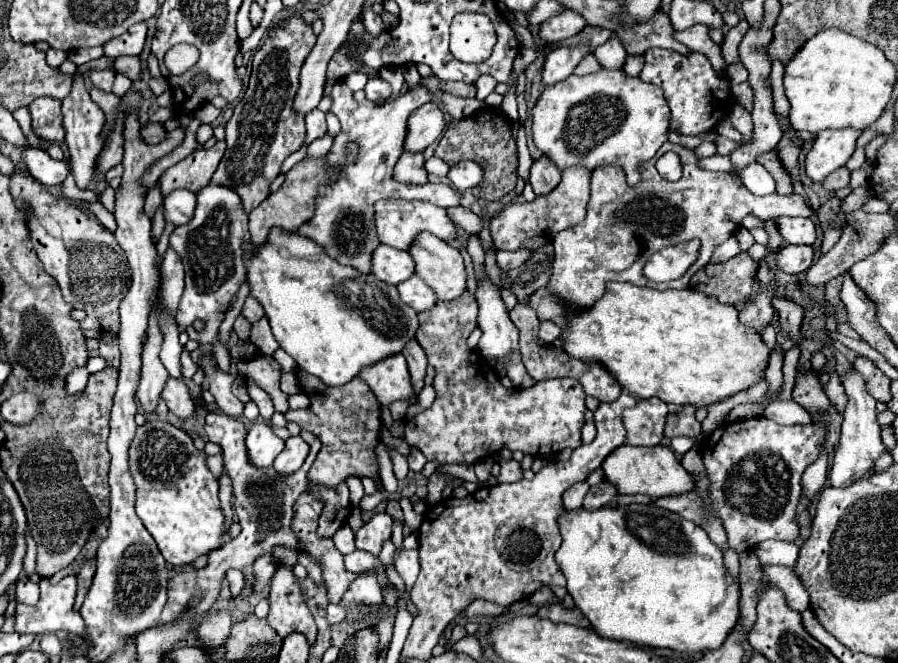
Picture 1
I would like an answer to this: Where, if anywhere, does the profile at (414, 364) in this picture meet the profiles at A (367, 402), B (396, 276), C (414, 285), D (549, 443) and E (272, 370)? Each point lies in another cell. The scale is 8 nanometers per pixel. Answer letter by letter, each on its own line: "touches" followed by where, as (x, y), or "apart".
A: apart
B: apart
C: apart
D: touches (422, 349)
E: apart

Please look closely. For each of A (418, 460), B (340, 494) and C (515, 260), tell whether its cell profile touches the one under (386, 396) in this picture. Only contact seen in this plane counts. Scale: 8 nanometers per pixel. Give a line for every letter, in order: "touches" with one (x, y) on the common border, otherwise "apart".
A: apart
B: apart
C: apart

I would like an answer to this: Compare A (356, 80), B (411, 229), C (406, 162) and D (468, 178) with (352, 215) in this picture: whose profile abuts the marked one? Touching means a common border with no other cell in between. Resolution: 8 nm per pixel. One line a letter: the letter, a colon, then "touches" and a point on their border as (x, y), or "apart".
A: touches (347, 86)
B: touches (399, 199)
C: touches (401, 181)
D: touches (453, 187)

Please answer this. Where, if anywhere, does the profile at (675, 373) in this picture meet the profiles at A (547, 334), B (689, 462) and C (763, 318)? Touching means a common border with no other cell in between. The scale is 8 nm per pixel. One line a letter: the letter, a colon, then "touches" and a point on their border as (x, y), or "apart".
A: touches (554, 323)
B: apart
C: touches (746, 326)

